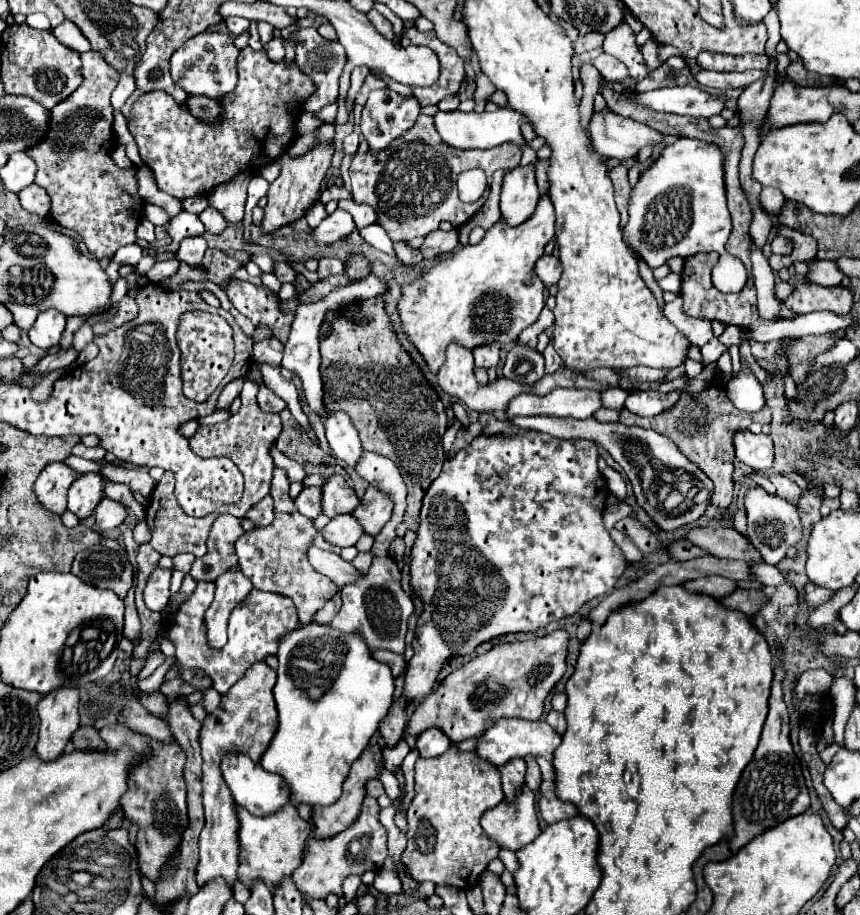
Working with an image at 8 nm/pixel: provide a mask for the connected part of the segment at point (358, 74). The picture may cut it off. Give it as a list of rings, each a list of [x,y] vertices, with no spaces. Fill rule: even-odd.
[[[365,66],[354,68],[353,73],[351,73],[351,91],[349,91],[347,101],[345,101],[345,103],[347,103],[347,111],[349,111],[349,113],[353,111],[353,101],[355,101],[355,95],[357,95],[357,91],[359,91],[359,87],[363,85],[363,81],[365,81],[367,73],[370,73],[370,71]]]

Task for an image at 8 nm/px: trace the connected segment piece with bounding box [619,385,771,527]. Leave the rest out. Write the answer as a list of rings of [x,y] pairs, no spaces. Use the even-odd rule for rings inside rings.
[[[709,385],[701,393],[695,393],[695,395],[681,393],[677,405],[663,415],[645,419],[645,417],[631,415],[629,411],[623,409],[621,417],[619,417],[619,421],[623,425],[639,425],[639,427],[647,427],[647,429],[653,429],[653,431],[667,435],[669,439],[675,441],[675,445],[679,447],[679,451],[687,459],[691,459],[705,475],[709,475],[709,479],[715,483],[715,493],[711,495],[711,505],[715,505],[723,511],[721,521],[725,527],[733,527],[731,517],[727,513],[727,509],[733,501],[733,477],[731,477],[733,475],[733,459],[735,459],[733,435],[735,435],[735,431],[749,427],[749,423],[763,423],[765,425],[765,423],[769,423],[769,419],[771,419],[771,413],[767,407],[759,413],[753,413],[753,415],[735,409],[733,403],[729,401],[727,393],[715,385]]]

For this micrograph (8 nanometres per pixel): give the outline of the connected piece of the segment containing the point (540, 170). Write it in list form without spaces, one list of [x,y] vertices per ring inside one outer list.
[[[549,159],[537,161],[536,180],[540,191],[540,197],[545,195],[548,192],[548,188],[549,188],[547,167],[549,167]]]

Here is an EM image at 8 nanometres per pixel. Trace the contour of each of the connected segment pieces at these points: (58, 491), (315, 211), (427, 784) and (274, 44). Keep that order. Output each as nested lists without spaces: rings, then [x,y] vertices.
[[[65,463],[47,465],[39,475],[39,479],[35,481],[35,495],[39,497],[39,503],[43,505],[43,509],[53,511],[55,515],[61,515],[61,511],[65,511],[67,489],[77,477],[79,473],[67,467]]]
[[[315,203],[315,205],[311,207],[311,211],[307,213],[307,223],[309,223],[311,229],[315,229],[315,227],[325,219],[325,217],[327,217],[325,205],[323,205],[323,203]]]
[[[455,747],[435,759],[419,757],[415,763],[415,799],[407,811],[407,849],[401,855],[403,865],[417,881],[471,889],[481,871],[497,857],[499,845],[489,839],[479,819],[483,811],[503,801],[501,775],[497,767],[479,759],[475,751],[461,753]]]
[[[273,37],[263,49],[265,49],[267,57],[271,57],[273,61],[281,61],[285,57],[285,49],[283,49],[283,43],[279,37]]]

